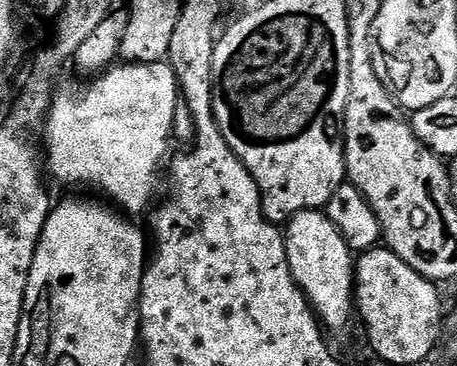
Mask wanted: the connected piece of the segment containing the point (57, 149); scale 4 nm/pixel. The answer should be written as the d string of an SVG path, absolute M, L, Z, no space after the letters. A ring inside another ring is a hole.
M166 61L116 64L92 82L95 83L84 90L63 90L60 94L58 91L52 97L45 123L46 169L50 177L52 174L67 186L95 185L104 199L112 198L107 200L128 215L143 214L151 206L151 197L159 190L159 169L167 153L168 158L172 153L175 113L181 110L181 87L174 65Z

